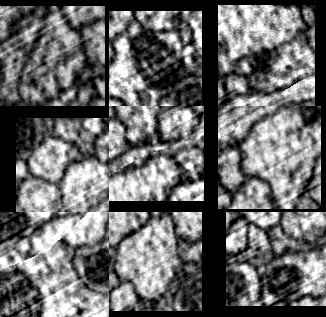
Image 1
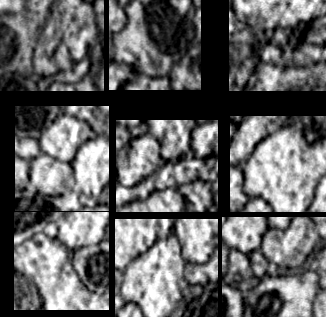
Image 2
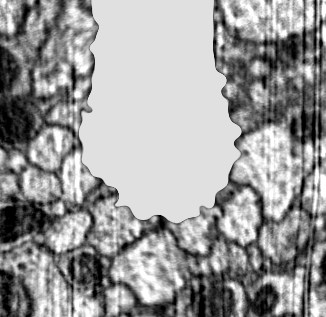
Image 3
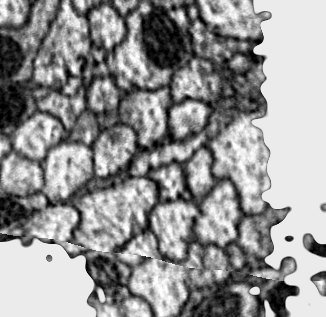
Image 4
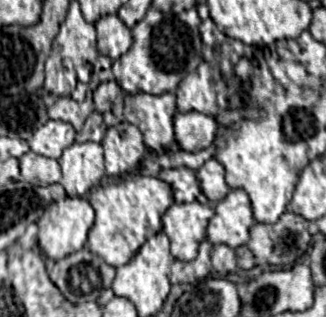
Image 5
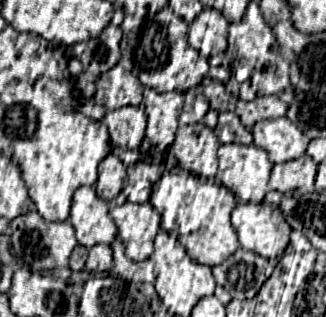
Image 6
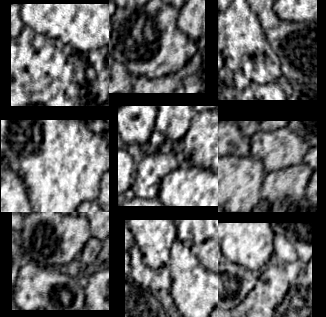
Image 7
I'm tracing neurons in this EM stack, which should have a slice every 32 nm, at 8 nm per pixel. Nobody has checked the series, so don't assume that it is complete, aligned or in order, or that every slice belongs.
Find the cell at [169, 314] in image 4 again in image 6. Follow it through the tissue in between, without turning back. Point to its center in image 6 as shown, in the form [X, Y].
[179, 282]

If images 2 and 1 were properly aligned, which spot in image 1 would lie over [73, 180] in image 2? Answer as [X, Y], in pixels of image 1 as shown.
[60, 202]

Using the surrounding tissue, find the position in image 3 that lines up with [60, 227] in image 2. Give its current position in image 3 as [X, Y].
[49, 236]

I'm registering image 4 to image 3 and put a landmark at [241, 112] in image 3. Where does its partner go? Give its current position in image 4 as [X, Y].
[226, 104]

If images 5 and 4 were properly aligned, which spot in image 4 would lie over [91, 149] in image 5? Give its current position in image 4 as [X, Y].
[79, 152]

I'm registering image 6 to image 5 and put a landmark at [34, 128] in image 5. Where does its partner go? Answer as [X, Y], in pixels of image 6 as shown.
[299, 126]

